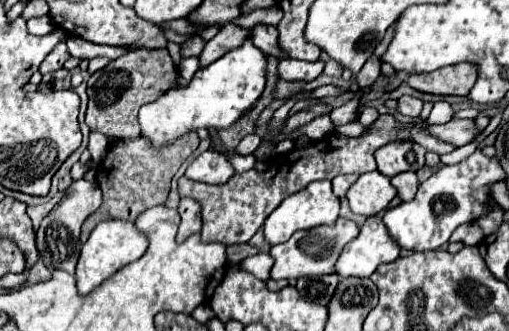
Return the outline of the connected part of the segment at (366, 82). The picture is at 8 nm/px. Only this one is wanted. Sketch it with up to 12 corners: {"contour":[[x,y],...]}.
{"contour":[[372,55],[356,81],[370,87],[380,75],[380,57]]}

